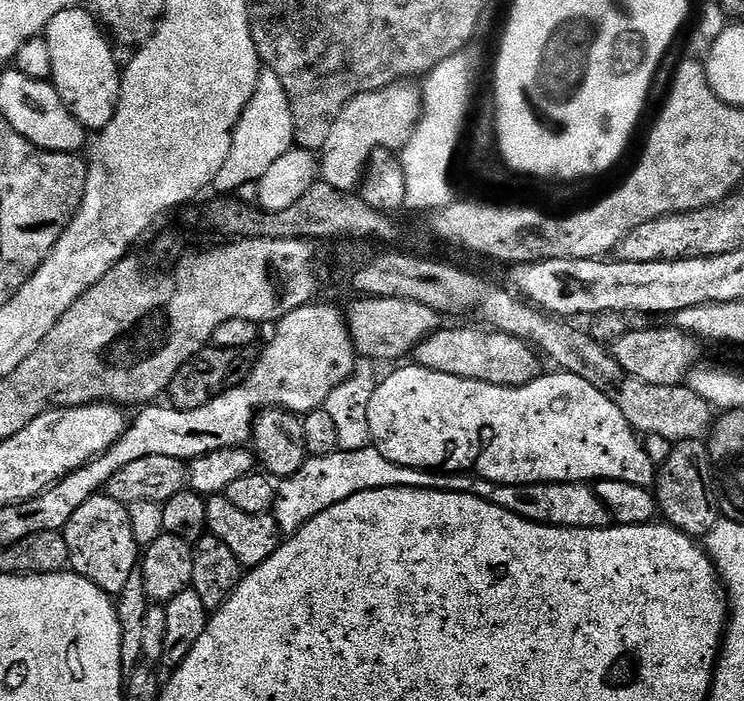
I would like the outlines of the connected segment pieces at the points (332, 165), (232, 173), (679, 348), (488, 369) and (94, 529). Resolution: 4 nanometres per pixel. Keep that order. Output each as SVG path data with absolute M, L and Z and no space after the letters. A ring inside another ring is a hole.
M415 83L392 84L389 88L356 96L345 106L318 156L318 176L323 183L334 186L334 190L356 192L361 187L371 155L376 150L403 149L422 115L422 92L412 84Z
M264 70L258 78L258 86L254 90L254 98L242 110L242 118L232 132L230 154L226 154L226 162L222 162L222 170L218 170L214 181L217 193L232 194L235 188L255 185L294 146L294 122L290 114L290 102L286 98L286 90L282 90L282 82L278 82L278 74Z
M633 327L618 342L610 346L612 357L626 370L626 374L634 374L634 378L642 378L642 382L650 382L654 386L670 386L684 384L689 372L701 363L701 341L691 332L683 332L681 328L636 328Z
M441 326L437 328L423 342L416 345L415 363L422 368L429 368L442 374L454 374L458 378L501 384L507 388L517 388L519 384L528 384L541 375L541 357L529 341L519 340L501 332L485 330L480 326L471 327Z
M107 494L94 495L74 510L74 518L70 518L63 534L71 571L94 582L94 586L109 596L119 596L122 586L130 582L130 574L138 568L138 546L134 542L134 533L130 531L127 507Z

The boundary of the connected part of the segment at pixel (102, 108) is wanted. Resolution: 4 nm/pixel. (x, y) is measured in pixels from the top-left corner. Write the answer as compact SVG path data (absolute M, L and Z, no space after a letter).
M81 6L62 10L62 14L54 14L47 26L46 39L50 46L52 67L50 83L58 90L70 114L74 114L76 121L85 130L99 130L110 122L110 118L114 118L114 110L120 97L122 68L119 63L116 65L113 45L105 29L86 8Z

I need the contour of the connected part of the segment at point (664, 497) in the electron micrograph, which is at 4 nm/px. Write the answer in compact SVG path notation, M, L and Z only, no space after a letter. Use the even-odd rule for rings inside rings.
M698 439L679 441L673 447L670 458L659 465L656 474L654 495L659 515L673 528L693 538L707 537L722 519L719 507L708 501L708 472L710 476L708 445L703 439Z

